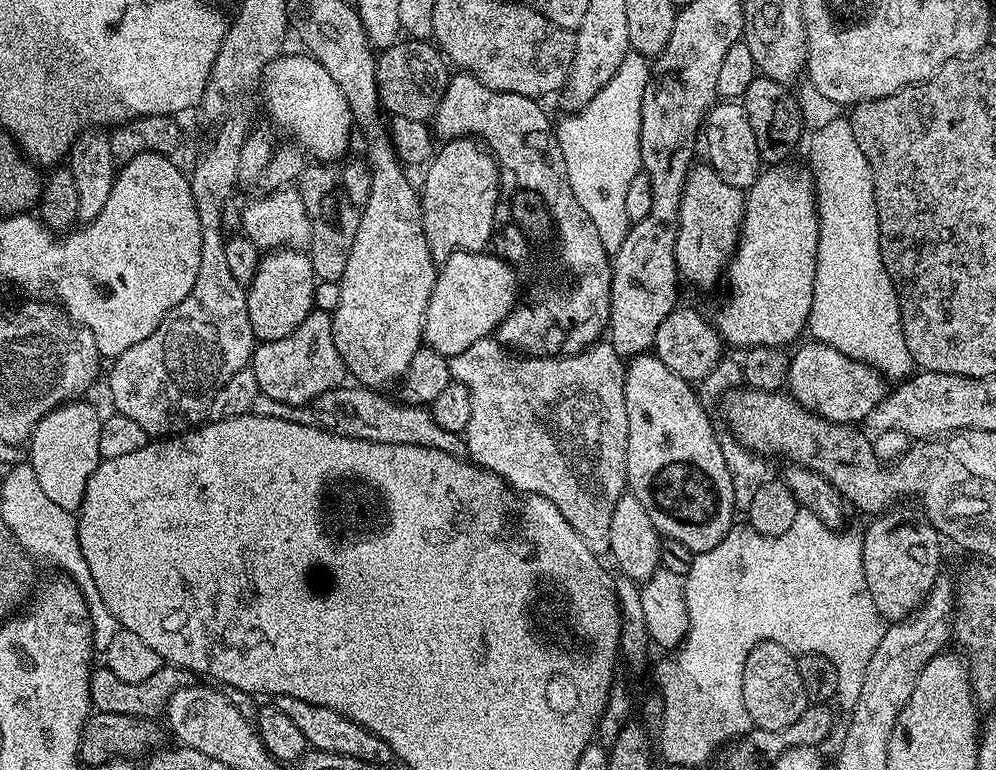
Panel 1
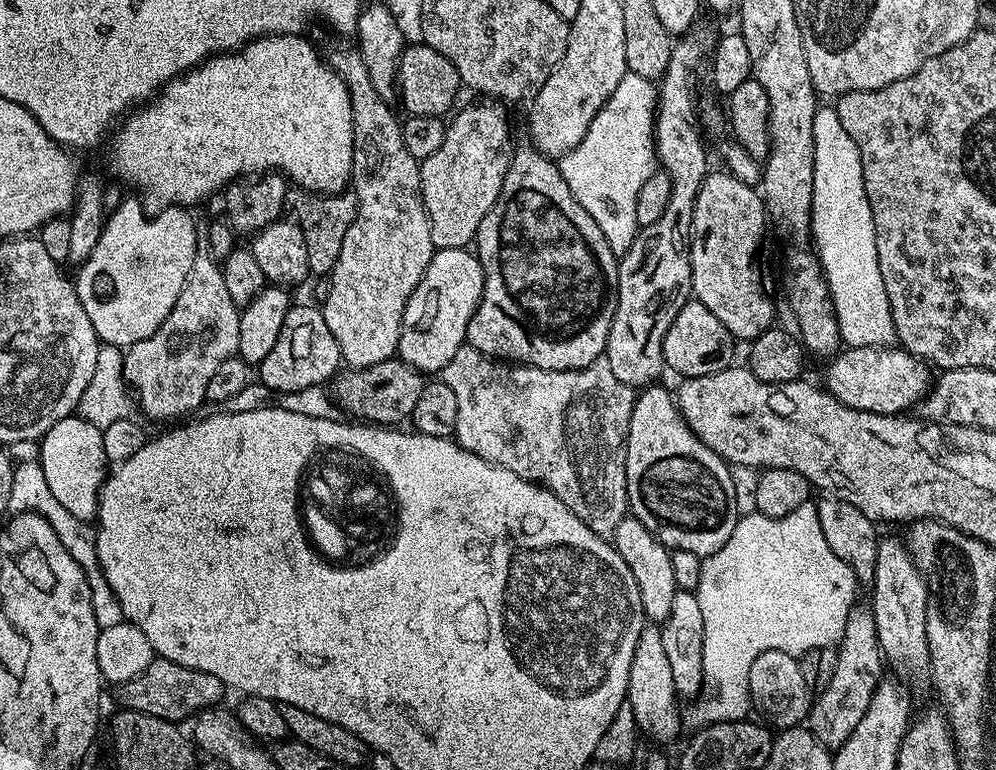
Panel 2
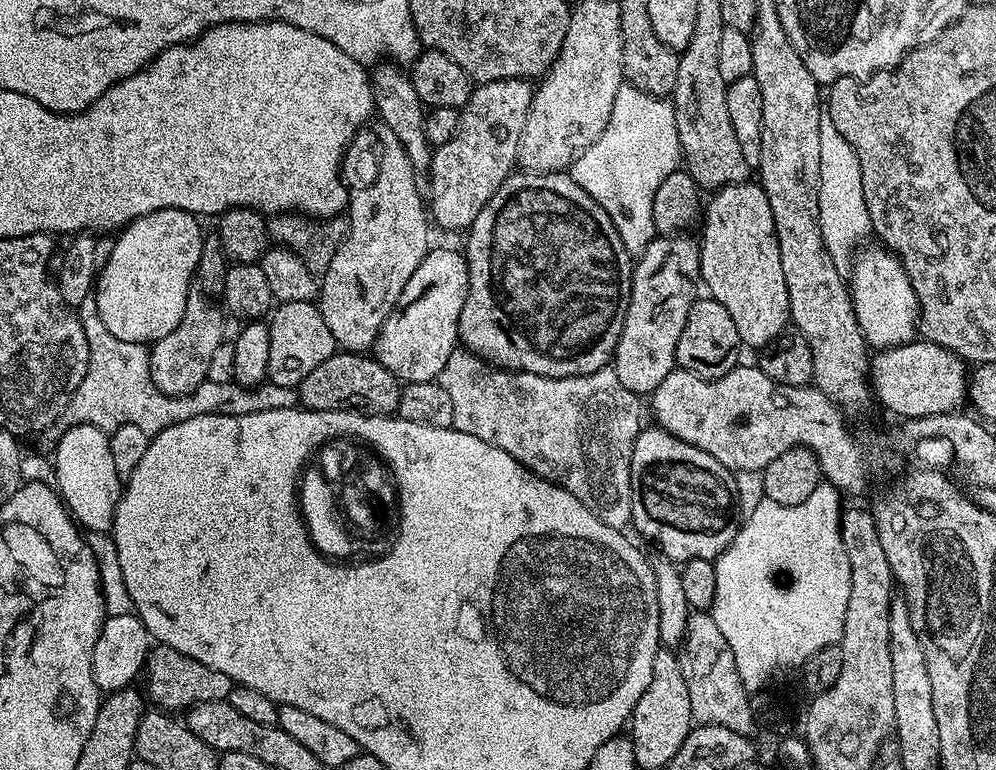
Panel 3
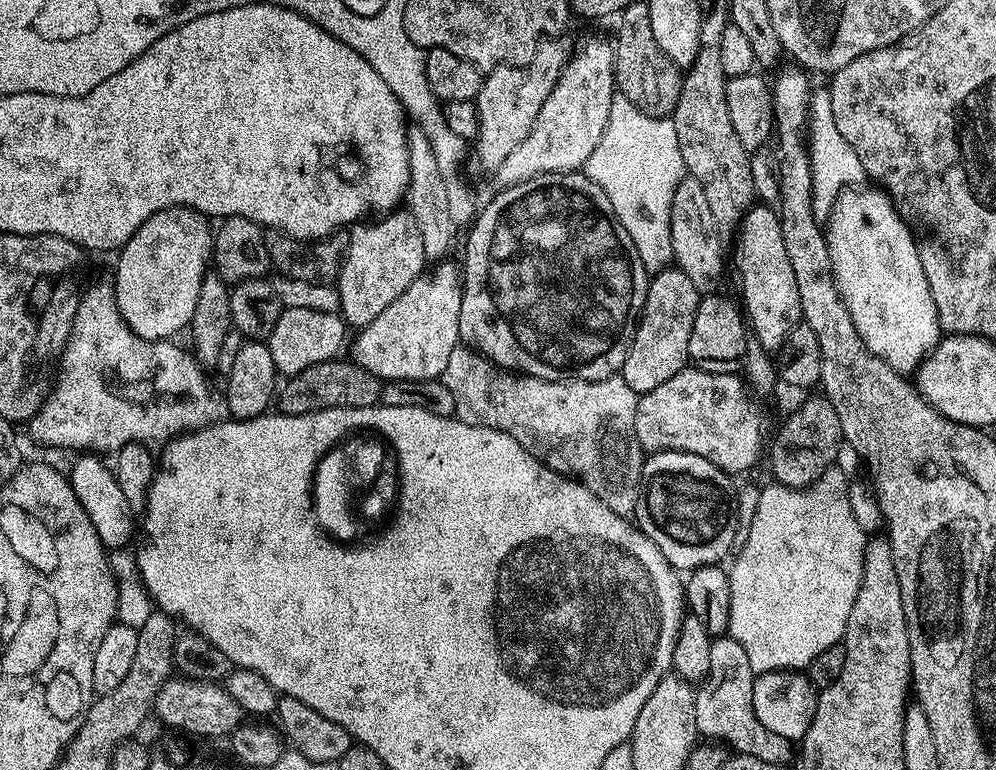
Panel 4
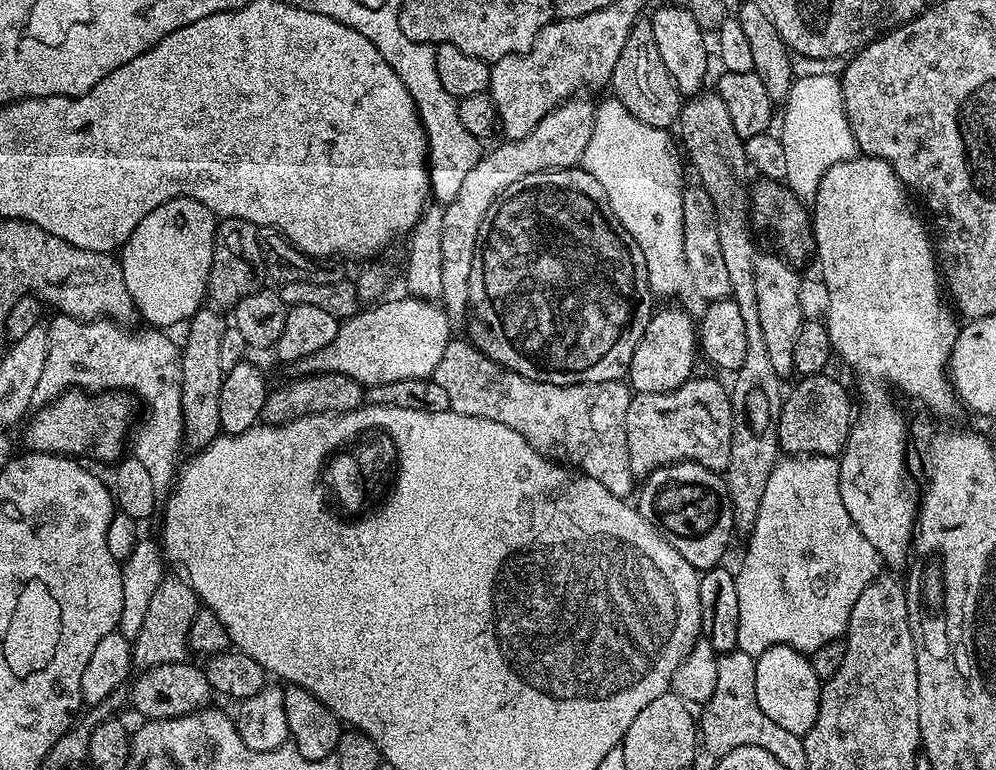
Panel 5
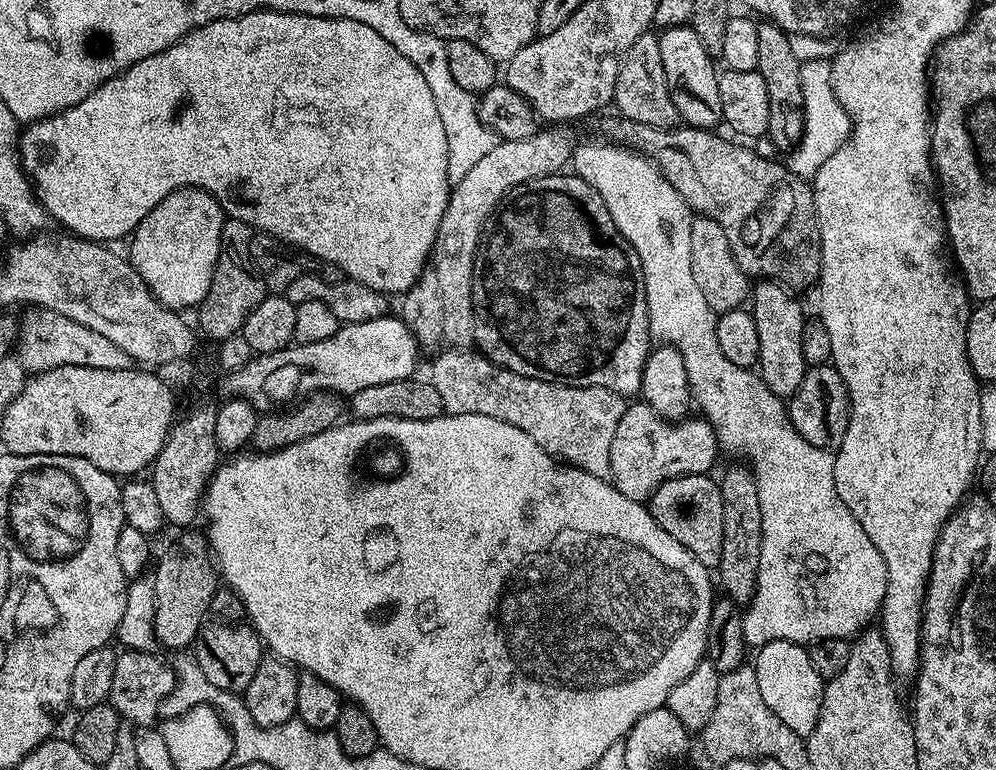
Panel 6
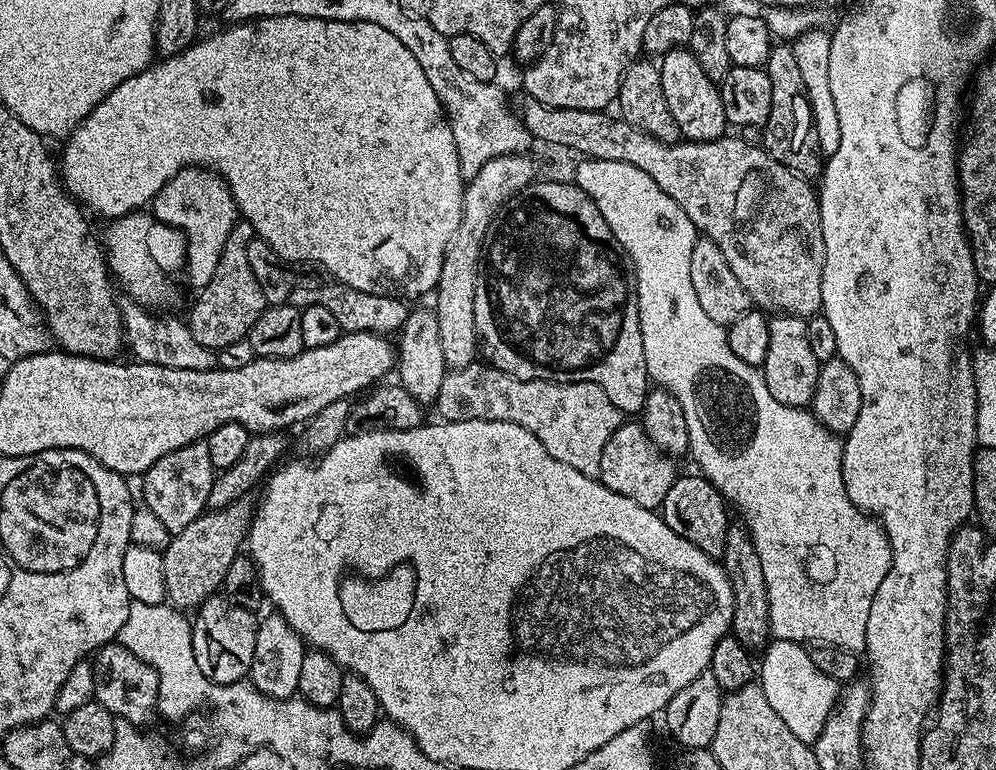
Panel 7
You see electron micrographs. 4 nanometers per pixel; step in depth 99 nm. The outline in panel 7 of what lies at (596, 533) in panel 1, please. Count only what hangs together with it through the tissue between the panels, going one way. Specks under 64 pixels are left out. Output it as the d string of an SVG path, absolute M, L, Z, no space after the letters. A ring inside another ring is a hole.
M473 362L445 372L434 408L440 411L439 419L444 422L514 422L530 430L558 462L574 466L578 474L594 477L600 474L602 449L622 423L622 413L606 398L606 390L600 384L581 380L518 380L487 362Z

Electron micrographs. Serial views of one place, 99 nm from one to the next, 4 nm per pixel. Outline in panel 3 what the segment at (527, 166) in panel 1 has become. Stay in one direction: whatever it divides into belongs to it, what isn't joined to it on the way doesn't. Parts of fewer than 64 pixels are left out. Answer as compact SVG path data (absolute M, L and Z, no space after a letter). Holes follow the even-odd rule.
M513 171L512 175L502 182L500 189L482 206L482 214L474 218L472 227L467 229L468 248L468 293L462 306L462 314L458 322L459 343L475 356L480 356L497 368L507 368L510 372L529 372L539 376L585 376L597 372L600 368L609 367L613 363L618 346L618 338L622 334L622 326L626 322L626 310L630 302L630 286L632 285L632 269L634 258L622 246L622 238L618 238L618 230L614 222L610 222L610 214L574 182L567 171L562 172L530 172Z

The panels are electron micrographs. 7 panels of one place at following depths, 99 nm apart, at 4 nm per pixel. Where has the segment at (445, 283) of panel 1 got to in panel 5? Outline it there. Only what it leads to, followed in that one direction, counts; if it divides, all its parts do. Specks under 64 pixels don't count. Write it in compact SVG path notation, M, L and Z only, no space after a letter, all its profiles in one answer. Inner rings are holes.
M385 299L343 321L330 346L322 346L318 354L296 361L295 375L307 378L321 372L337 372L365 386L402 382L406 378L429 379L435 373L449 340L453 339L454 325L439 303L407 299Z

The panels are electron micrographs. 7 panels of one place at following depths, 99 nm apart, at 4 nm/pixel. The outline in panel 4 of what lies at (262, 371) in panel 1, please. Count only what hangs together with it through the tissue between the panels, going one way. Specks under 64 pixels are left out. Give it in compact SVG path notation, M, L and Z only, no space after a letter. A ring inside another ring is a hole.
M284 308L266 341L277 373L284 378L297 376L302 370L310 370L310 366L318 366L318 362L337 359L344 344L344 331L346 325L337 313Z

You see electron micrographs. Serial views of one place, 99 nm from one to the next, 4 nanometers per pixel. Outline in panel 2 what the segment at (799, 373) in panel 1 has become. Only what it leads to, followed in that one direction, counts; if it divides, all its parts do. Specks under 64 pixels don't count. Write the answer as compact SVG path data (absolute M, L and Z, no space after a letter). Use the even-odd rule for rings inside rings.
M899 346L887 348L849 348L836 353L827 361L828 373L823 387L834 398L854 410L894 416L904 414L907 408L915 409L928 395L934 383L934 372L925 361L905 352Z

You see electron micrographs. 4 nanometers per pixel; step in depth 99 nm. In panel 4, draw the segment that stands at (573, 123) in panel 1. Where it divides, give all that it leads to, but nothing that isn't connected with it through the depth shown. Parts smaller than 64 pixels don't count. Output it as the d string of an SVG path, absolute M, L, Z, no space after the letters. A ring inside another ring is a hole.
M619 94L613 95L612 101L610 102L610 118L606 122L606 130L602 134L598 146L594 146L594 154L590 154L590 158L584 164L582 171L585 176L589 176L603 190L606 198L610 198L610 206L618 218L618 222L622 222L626 234L630 234L630 242L634 242L634 250L638 250L638 258L642 258L642 266L644 269L649 274L655 274L669 267L674 260L672 243L670 242L670 202L674 200L674 190L678 186L678 182L683 180L686 175L686 169L682 162L682 150L678 150L678 130L674 130L674 122L671 118L667 116L651 116L642 110L638 110L638 106L634 106L634 102L630 102L630 98Z

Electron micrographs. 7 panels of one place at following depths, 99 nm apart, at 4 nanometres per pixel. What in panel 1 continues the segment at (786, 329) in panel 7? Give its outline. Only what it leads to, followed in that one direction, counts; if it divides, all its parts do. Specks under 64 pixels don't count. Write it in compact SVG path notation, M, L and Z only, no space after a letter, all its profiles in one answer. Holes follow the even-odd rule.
M707 162L697 163L688 171L674 245L676 268L687 283L689 280L700 288L712 288L719 280L721 283L740 240L740 228L744 224L744 197L741 189L724 182Z

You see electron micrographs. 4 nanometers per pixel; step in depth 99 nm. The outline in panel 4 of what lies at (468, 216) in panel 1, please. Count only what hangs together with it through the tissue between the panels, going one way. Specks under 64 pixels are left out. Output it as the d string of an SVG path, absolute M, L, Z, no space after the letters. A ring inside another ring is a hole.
M564 38L555 42L545 42L538 46L534 58L522 67L503 64L491 69L481 79L480 92L476 95L475 105L478 110L478 132L474 141L476 160L482 167L494 170L502 164L502 158L530 134L530 126L534 126L534 118L538 118L538 110L542 110L542 102L550 98L550 90L558 82L560 72L568 63L570 44Z

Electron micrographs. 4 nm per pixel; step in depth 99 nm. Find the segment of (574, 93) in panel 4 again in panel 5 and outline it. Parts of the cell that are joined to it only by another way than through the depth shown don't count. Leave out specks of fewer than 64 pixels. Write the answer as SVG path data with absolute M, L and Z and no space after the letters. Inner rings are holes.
M573 98L559 104L554 111L546 114L530 134L521 140L500 142L493 152L485 151L480 160L466 174L462 190L454 202L443 205L442 214L442 294L439 303L453 325L465 323L470 302L470 266L474 266L474 250L478 242L478 230L482 230L482 218L486 210L514 182L522 182L530 174L556 172L559 168L577 167L584 159L586 142L594 130L596 110L593 101Z

